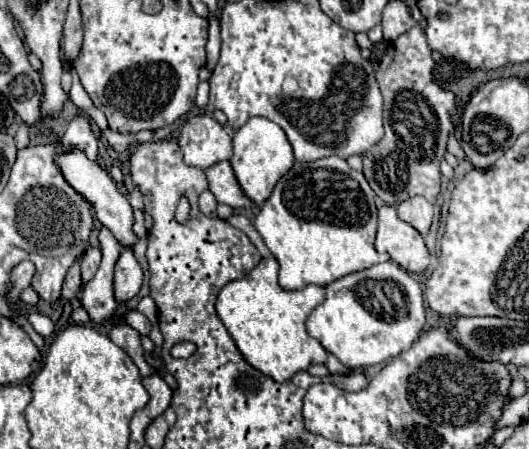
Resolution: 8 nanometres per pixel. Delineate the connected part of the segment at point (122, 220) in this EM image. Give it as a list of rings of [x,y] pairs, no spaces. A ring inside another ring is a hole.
[[[67,148],[67,150],[61,150],[57,156],[55,156],[55,164],[57,168],[61,170],[63,178],[69,182],[69,186],[75,188],[77,194],[81,194],[95,210],[95,216],[97,220],[107,226],[113,236],[123,244],[123,246],[133,246],[137,242],[137,236],[133,234],[131,226],[133,226],[133,210],[127,202],[127,198],[119,192],[117,184],[111,180],[111,176],[95,162],[95,160],[89,160],[85,156],[83,150],[79,148]]]

